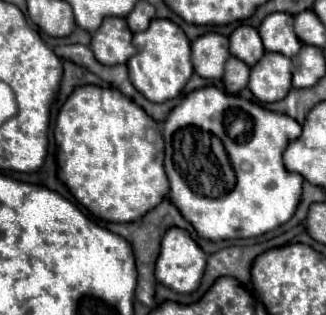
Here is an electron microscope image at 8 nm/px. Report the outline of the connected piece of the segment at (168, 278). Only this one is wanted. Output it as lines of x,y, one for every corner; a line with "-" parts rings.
170,228
156,260
156,280
178,294
192,294
204,276
206,254
182,228

